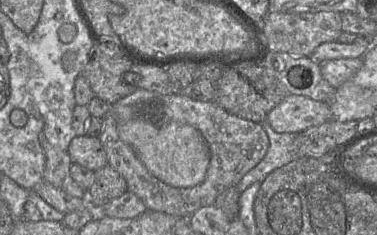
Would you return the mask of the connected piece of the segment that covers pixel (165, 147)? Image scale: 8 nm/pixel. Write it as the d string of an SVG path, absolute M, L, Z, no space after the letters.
M139 88L112 104L108 114L115 119L121 140L132 147L153 176L172 187L196 186L203 182L209 166L208 144L193 126L174 120L156 120L161 96L165 95Z

